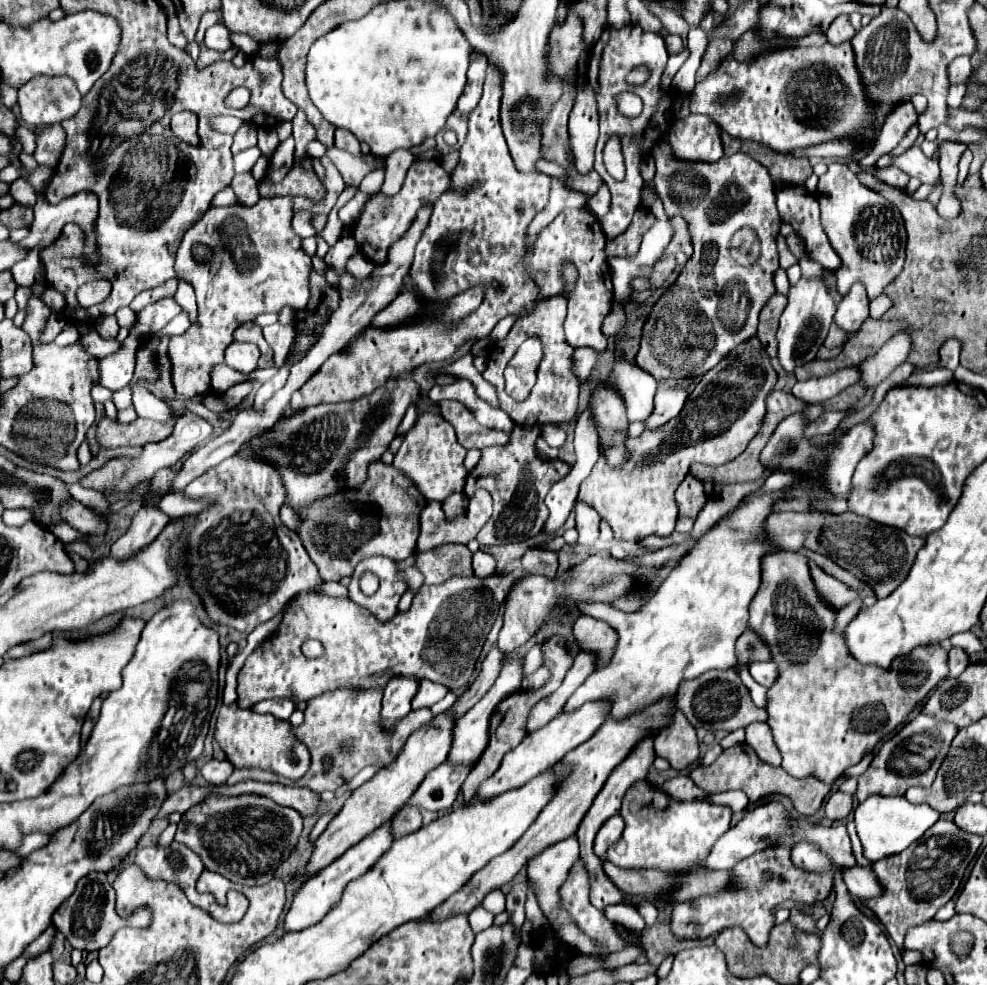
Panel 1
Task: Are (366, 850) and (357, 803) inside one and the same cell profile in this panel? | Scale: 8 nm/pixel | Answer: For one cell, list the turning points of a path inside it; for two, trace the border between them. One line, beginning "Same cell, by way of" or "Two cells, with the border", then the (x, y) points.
Two cells, with the border (308, 878), (317, 876), (325, 867), (331, 865), (339, 857), (342, 857), (357, 843), (364, 841), (365, 837), (368, 837), (374, 830), (391, 821)

